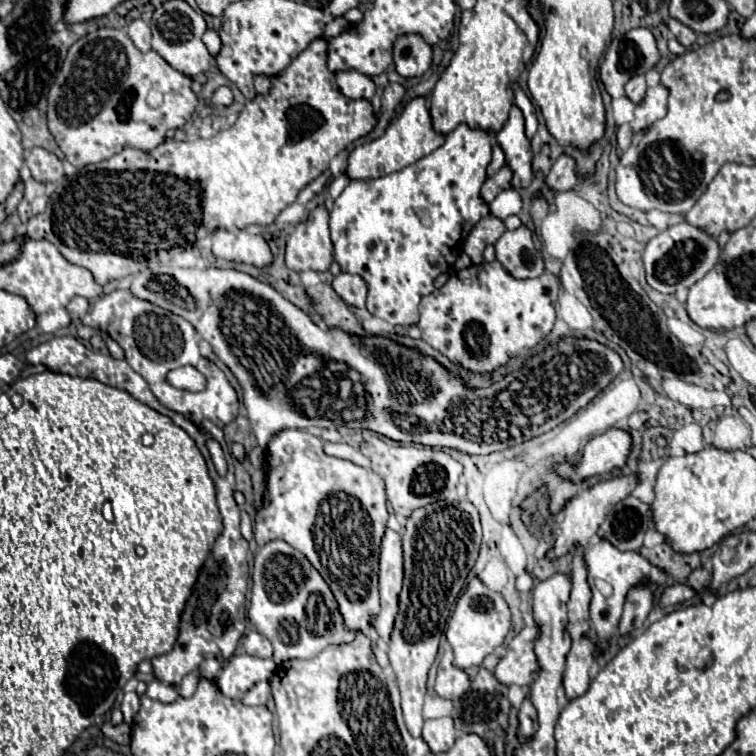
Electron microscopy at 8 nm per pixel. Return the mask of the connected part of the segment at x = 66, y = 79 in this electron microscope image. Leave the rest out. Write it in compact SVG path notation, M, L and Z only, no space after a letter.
M100 28L80 38L50 86L48 92L48 128L54 134L66 160L74 166L108 160L122 148L132 146L138 150L154 150L164 142L168 130L182 128L198 104L196 94L190 90L190 78L176 72L158 52L140 52L126 32L114 28Z

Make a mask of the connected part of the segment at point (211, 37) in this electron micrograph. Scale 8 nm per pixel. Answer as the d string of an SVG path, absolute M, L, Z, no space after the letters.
M206 30L206 34L204 34L204 44L206 44L206 48L208 48L208 52L210 52L212 56L216 56L216 54L220 52L220 48L222 48L222 42L220 42L220 36L218 36L216 30Z

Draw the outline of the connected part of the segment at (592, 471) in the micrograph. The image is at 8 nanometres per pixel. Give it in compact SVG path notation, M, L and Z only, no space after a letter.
M610 428L604 434L594 436L586 446L578 464L556 464L554 472L574 484L582 484L588 478L610 474L626 468L632 452L632 436L628 430Z

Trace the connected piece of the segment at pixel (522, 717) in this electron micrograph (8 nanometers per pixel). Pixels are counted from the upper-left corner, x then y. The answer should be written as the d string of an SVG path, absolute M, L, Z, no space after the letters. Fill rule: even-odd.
M524 698L520 710L518 710L518 720L520 720L520 734L524 738L530 738L538 730L538 718L536 718L536 708L530 698Z

